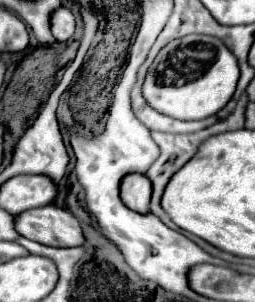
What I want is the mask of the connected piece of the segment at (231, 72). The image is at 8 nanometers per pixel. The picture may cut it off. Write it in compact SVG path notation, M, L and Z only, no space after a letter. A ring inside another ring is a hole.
M190 34L168 42L158 52L142 84L142 96L154 110L170 118L204 120L226 106L236 90L238 78L238 60L220 38Z

